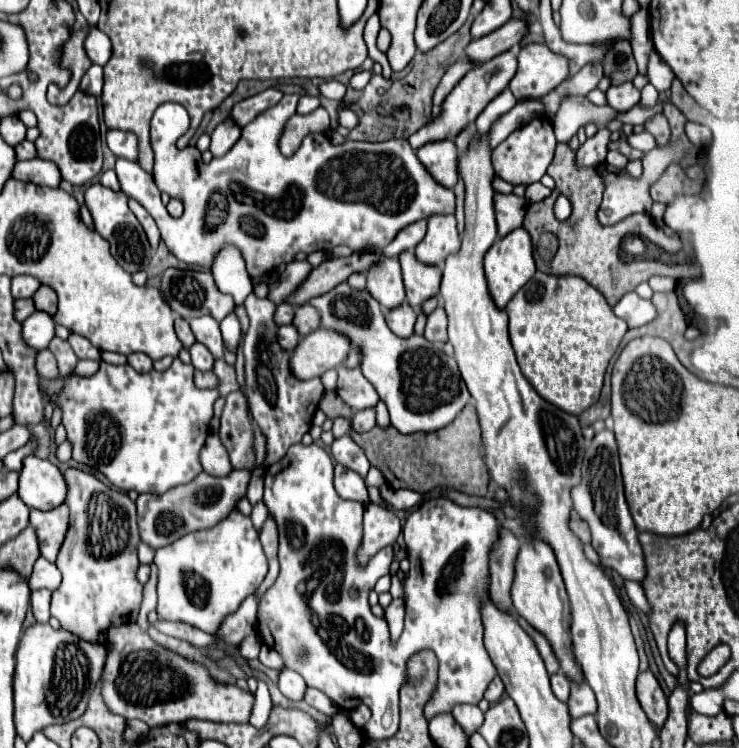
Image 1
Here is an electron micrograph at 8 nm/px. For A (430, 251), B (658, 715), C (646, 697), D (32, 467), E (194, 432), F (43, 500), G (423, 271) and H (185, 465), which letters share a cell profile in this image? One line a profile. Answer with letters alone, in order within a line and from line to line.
A
B C
D F
E H
G

